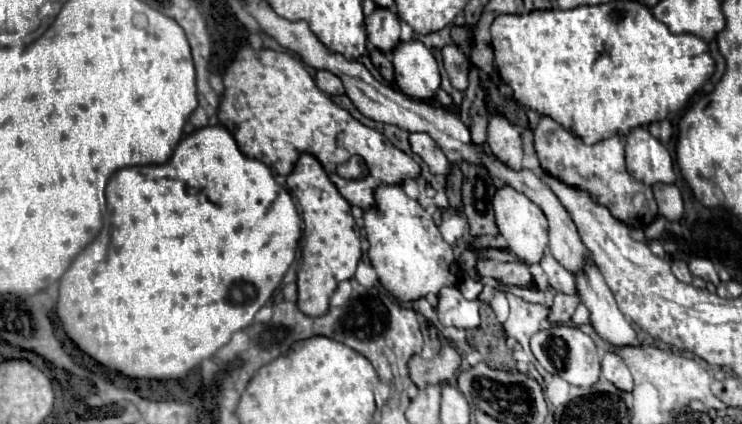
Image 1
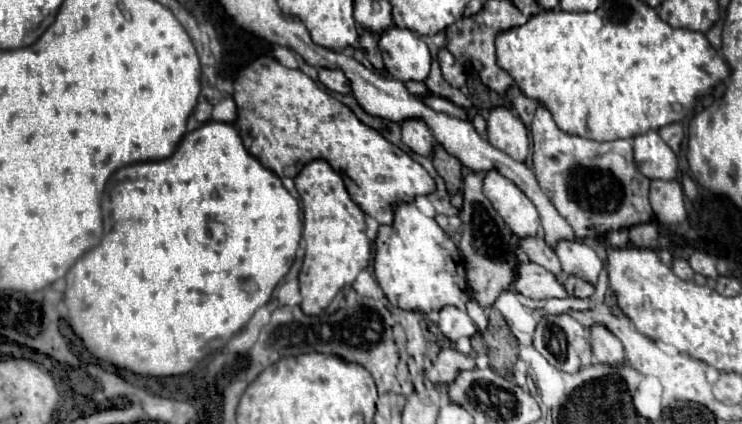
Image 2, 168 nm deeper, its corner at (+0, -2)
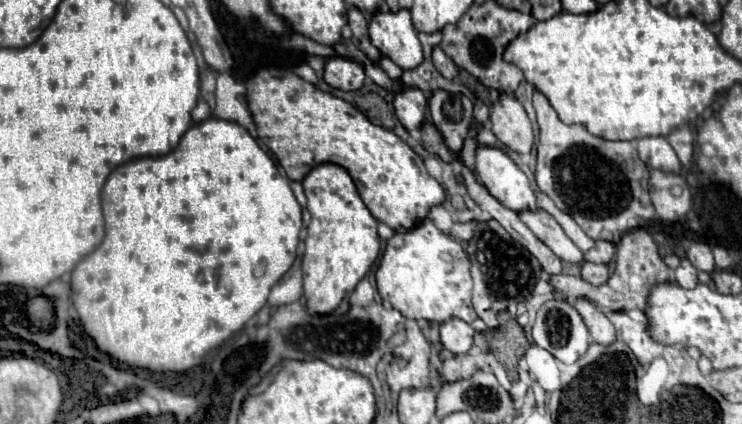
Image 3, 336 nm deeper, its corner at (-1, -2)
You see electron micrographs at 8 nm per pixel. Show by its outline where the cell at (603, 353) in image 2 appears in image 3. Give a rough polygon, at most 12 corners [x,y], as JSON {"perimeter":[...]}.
{"perimeter":[[576,298],[580,312],[596,344],[610,346],[618,334],[612,322],[588,300]]}

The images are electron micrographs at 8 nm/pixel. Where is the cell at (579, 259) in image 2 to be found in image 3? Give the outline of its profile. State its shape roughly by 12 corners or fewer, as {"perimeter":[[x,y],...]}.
{"perimeter":[[544,210],[520,218],[560,260],[584,262],[584,252]]}

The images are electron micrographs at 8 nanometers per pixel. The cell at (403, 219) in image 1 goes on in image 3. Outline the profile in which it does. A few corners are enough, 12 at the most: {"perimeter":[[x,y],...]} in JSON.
{"perimeter":[[428,218],[394,234],[378,292],[412,320],[476,320],[470,260]]}

